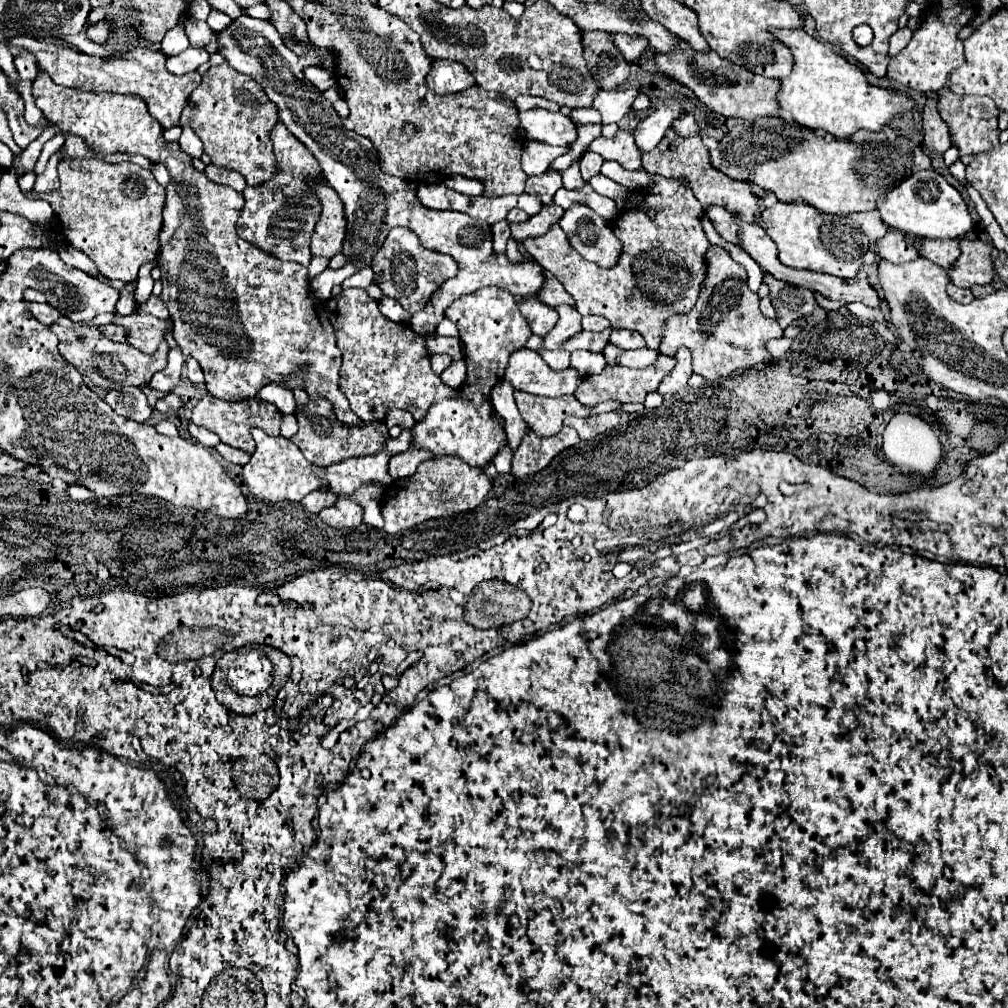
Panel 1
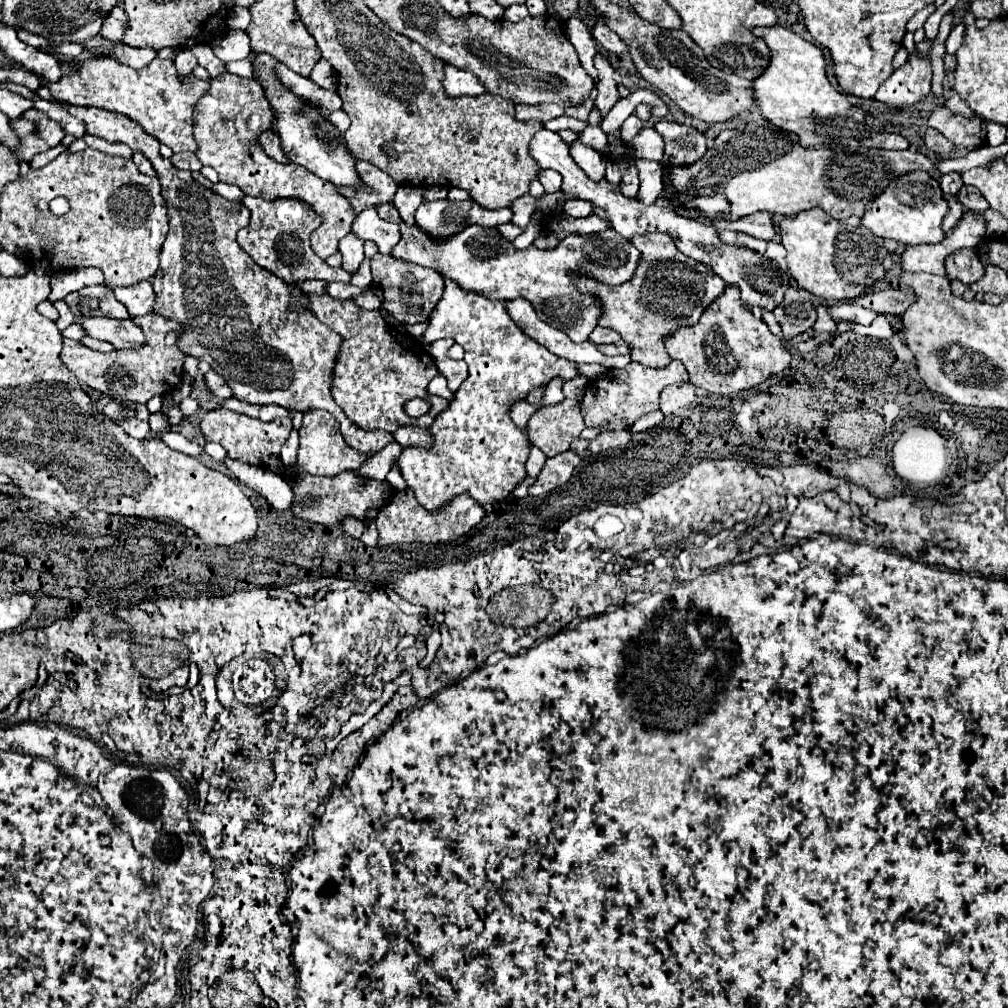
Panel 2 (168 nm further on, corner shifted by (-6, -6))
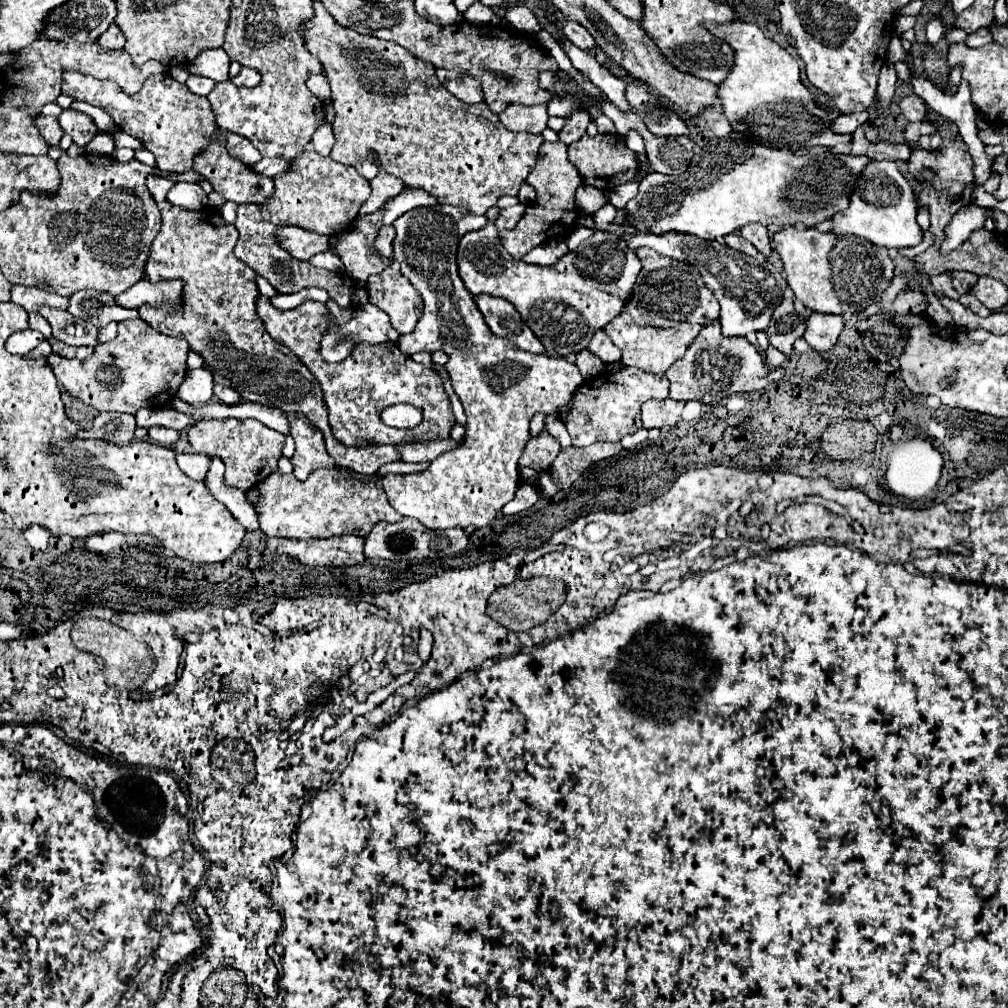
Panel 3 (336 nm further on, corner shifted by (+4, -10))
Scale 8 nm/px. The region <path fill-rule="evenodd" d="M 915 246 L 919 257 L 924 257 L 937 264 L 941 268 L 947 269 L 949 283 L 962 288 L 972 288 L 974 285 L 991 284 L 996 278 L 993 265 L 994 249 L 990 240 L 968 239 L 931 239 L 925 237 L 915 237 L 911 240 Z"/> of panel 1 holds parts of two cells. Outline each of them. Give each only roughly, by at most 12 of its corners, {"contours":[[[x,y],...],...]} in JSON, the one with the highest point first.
{"contours":[[[915,237],[919,257],[944,269],[960,256],[959,239]],[[961,237],[949,283],[969,289],[996,278],[993,243]]]}

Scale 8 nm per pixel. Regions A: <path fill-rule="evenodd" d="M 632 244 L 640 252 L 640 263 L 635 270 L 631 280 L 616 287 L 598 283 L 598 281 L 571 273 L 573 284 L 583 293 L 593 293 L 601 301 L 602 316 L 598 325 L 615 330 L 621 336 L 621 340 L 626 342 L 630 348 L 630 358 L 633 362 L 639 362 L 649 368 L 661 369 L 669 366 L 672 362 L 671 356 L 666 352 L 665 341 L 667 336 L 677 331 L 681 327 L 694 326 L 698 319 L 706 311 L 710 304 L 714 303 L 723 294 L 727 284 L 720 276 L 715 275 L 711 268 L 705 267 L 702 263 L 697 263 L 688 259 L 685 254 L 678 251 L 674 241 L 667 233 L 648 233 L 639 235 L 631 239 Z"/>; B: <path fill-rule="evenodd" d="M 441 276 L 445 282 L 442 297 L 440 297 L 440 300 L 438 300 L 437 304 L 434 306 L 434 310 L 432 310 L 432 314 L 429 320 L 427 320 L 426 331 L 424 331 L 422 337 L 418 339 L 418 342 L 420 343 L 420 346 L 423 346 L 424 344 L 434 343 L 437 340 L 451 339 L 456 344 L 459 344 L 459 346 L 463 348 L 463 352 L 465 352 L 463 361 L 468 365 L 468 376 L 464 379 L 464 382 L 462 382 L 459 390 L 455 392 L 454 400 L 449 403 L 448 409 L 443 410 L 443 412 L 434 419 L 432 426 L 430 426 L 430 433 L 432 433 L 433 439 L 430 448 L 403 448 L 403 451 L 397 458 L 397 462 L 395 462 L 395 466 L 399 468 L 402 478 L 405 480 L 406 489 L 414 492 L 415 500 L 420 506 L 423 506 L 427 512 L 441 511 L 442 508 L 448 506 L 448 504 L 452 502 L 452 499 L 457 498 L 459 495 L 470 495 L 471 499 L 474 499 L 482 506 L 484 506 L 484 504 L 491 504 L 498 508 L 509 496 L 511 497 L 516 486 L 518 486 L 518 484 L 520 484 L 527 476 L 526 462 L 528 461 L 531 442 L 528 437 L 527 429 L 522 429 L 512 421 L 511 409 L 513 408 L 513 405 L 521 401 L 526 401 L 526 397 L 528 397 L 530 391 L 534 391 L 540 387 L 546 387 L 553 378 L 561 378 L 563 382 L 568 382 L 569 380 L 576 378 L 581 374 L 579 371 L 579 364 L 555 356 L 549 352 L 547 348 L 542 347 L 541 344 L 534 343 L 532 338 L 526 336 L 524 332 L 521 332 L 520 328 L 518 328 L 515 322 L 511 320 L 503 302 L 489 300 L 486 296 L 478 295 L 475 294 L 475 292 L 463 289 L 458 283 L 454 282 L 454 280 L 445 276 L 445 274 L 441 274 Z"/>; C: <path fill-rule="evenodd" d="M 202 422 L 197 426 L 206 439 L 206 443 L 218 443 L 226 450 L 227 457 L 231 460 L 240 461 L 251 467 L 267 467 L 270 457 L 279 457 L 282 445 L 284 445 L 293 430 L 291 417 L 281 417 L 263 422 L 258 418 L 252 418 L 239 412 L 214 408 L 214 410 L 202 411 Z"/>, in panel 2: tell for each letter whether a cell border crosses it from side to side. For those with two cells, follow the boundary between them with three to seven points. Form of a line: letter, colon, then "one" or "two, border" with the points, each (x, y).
A: one
B: one
C: one

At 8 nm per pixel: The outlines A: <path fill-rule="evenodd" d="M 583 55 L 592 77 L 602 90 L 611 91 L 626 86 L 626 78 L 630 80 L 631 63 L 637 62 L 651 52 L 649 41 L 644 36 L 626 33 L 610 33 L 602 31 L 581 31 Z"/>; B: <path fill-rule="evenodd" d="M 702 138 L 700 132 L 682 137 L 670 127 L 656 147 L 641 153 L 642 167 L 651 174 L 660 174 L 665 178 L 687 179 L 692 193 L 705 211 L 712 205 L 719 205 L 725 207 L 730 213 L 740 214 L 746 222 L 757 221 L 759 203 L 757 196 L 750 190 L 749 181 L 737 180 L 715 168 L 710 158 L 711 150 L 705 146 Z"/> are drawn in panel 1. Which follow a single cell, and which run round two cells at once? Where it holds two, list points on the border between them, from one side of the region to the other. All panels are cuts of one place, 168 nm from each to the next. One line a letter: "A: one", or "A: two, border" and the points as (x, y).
A: two, border (615, 33), (612, 40), (617, 49), (631, 62)
B: one

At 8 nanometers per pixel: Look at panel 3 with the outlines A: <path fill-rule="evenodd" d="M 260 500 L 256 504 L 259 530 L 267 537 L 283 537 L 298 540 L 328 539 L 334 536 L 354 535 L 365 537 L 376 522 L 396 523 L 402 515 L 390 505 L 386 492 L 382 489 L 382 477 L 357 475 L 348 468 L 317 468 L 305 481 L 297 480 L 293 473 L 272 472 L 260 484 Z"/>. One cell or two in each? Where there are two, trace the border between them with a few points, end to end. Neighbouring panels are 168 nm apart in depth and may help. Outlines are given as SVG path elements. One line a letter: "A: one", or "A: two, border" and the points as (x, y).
A: one

